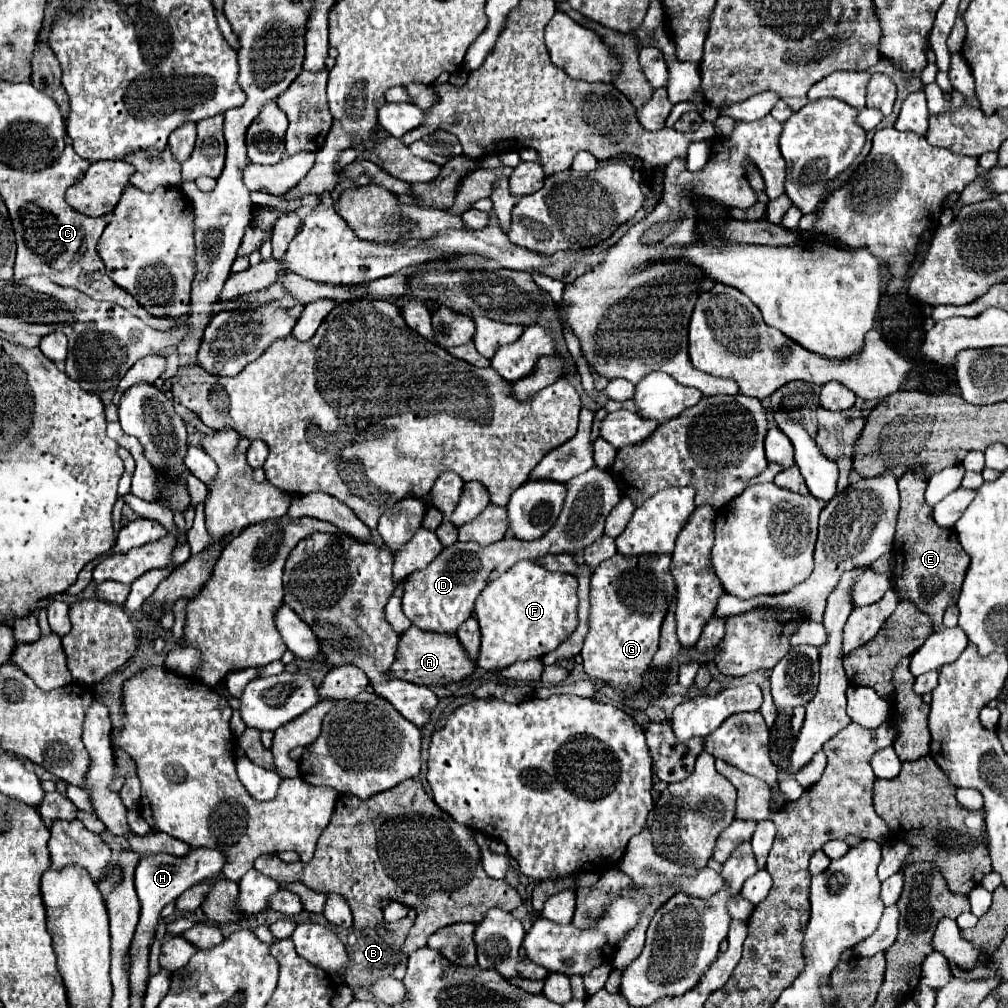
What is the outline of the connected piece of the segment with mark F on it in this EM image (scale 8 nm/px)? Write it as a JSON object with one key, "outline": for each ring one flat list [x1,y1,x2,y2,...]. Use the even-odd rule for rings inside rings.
{"outline":[[546,555,538,559,538,563,516,563,486,585,474,607,474,617,478,619,482,633,482,647,476,661,478,667,498,671,516,661,528,661,532,657,540,659,574,633,578,627,578,579,568,573,578,573,572,555]]}

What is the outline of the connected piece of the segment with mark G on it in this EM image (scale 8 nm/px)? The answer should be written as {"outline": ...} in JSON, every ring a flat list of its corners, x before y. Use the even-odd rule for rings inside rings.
{"outline":[[616,553,592,575,590,633,582,647,584,671,590,679,612,685,620,695,632,697,640,691,642,673,658,651,660,625,676,593,670,561,670,555,626,557]]}

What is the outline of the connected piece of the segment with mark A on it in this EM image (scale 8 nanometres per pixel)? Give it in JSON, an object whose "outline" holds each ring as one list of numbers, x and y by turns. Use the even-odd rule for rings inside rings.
{"outline":[[412,625,406,633,400,635,398,641,398,651,396,651,396,661,390,667,388,677,404,679,414,685,448,685,448,683,458,683,472,675,476,669,476,663,470,661,468,653,462,649,462,643,456,639,456,635,432,633,432,631,422,631,416,625]]}

